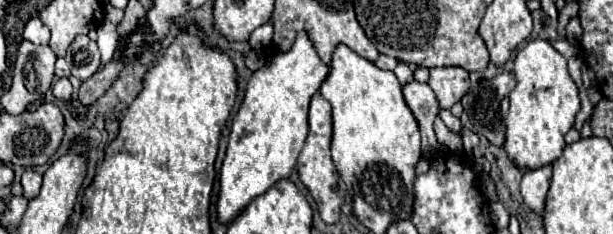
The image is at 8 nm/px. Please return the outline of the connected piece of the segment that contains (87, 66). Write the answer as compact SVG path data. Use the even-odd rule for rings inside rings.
M78 35L68 47L66 61L74 77L78 77L80 81L90 79L100 67L100 51L96 47L96 41L90 41L88 35Z

